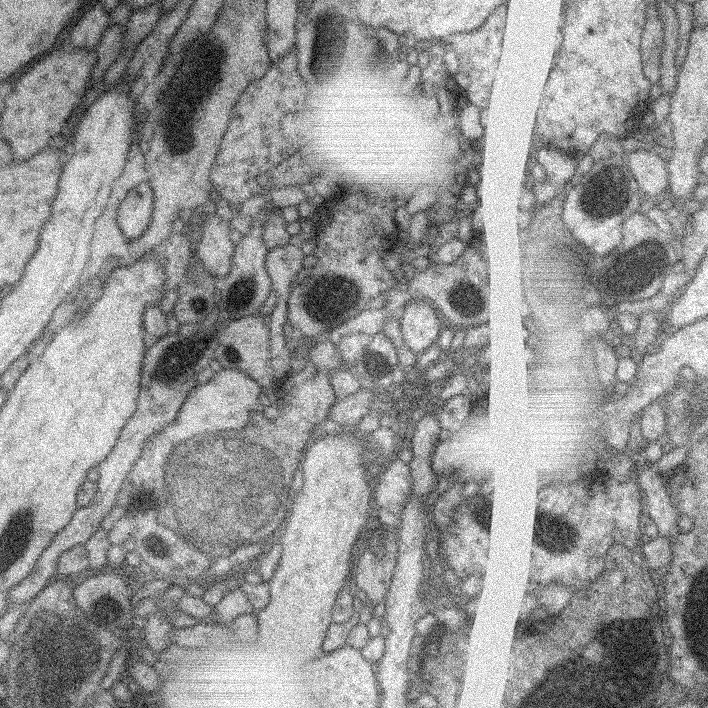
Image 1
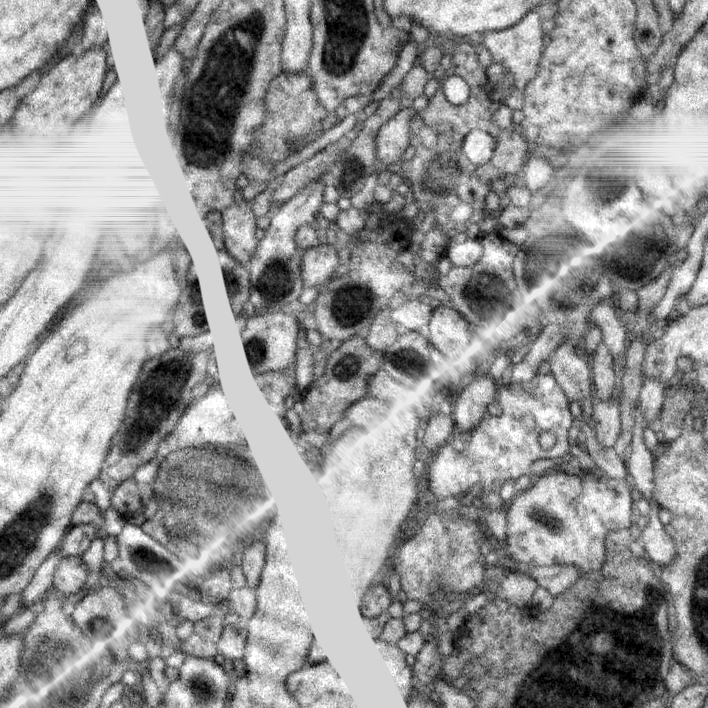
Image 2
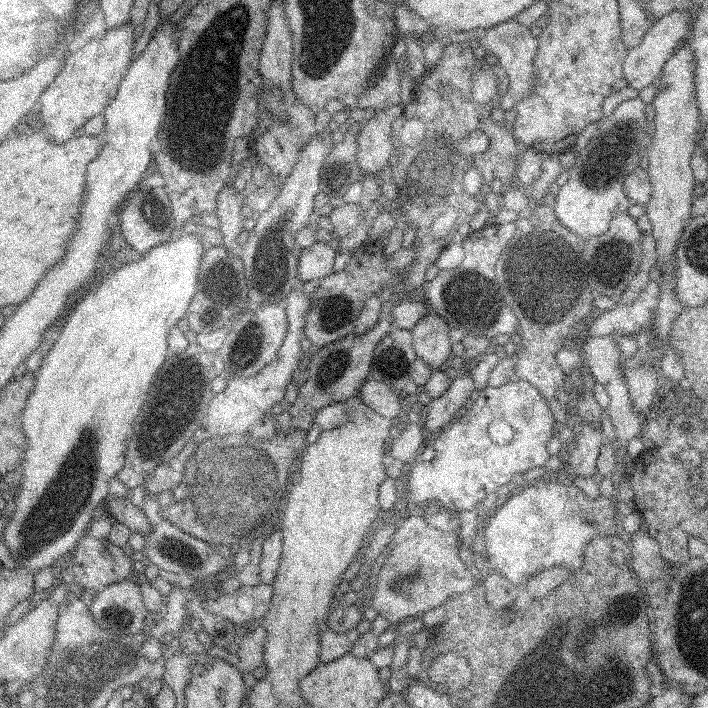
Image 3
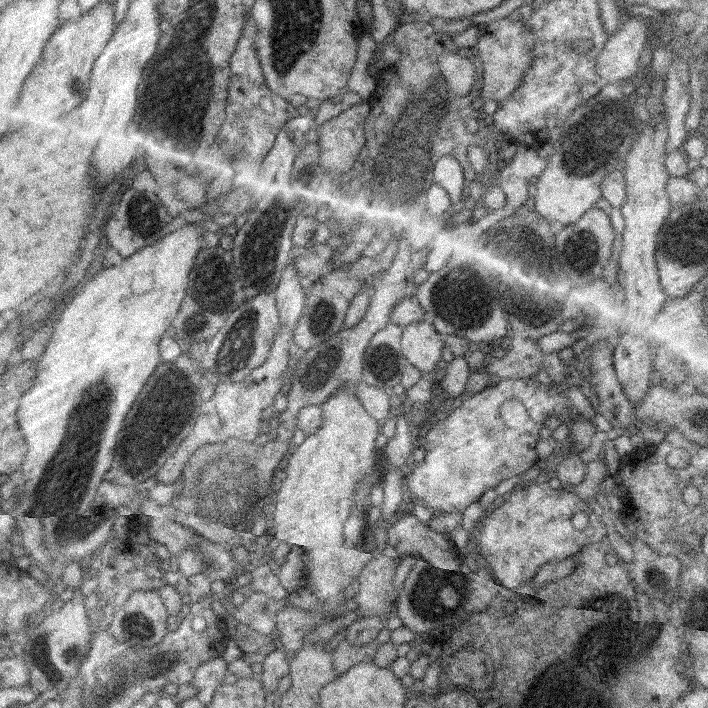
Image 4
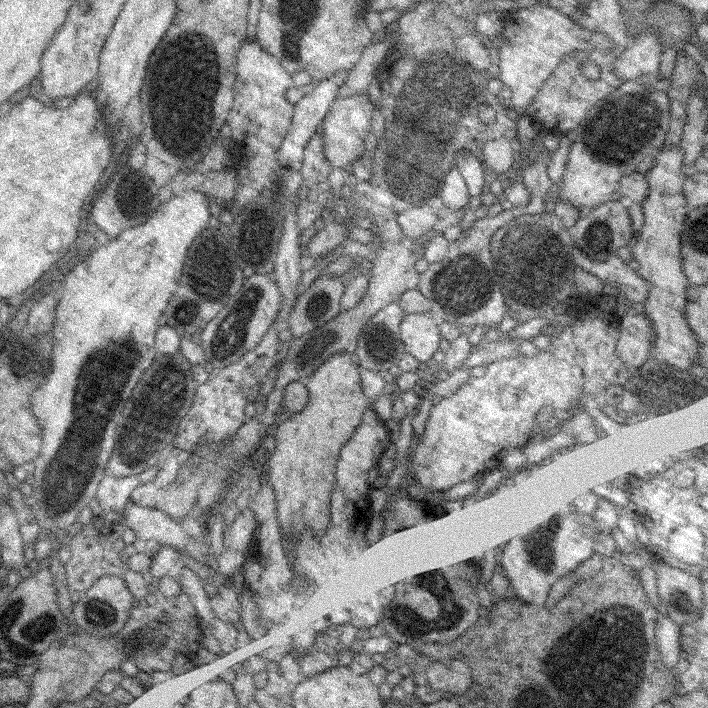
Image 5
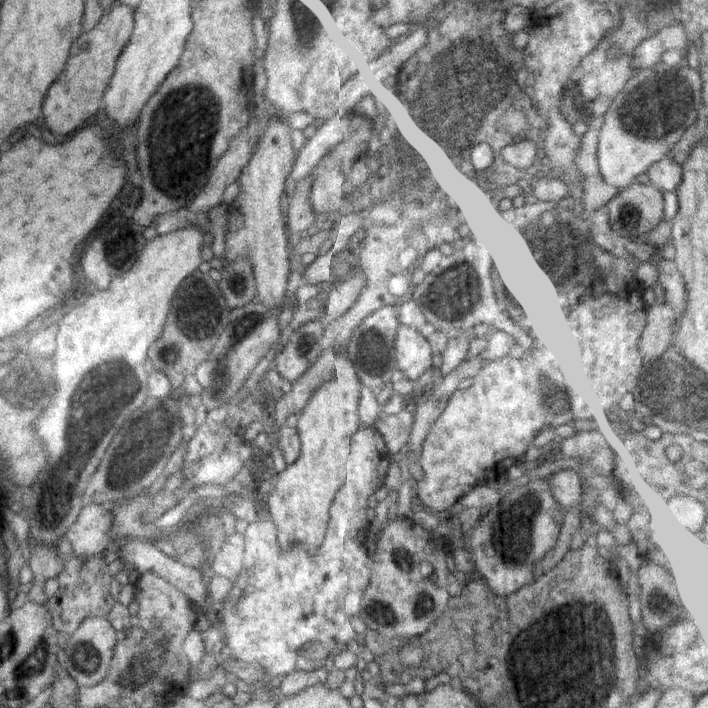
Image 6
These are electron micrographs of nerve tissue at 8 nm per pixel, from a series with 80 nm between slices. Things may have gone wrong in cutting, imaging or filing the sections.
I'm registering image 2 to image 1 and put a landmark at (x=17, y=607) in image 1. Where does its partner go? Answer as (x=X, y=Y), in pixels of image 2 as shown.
(x=20, y=620)

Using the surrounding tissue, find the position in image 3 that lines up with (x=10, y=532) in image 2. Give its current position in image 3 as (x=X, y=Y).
(x=37, y=520)

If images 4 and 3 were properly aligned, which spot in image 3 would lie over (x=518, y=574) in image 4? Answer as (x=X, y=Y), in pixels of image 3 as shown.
(x=526, y=573)

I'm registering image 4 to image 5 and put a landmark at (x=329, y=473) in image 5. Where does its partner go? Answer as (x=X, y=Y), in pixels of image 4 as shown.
(x=335, y=497)

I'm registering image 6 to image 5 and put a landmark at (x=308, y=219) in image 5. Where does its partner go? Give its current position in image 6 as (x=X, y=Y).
(x=298, y=255)

